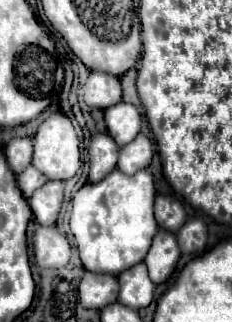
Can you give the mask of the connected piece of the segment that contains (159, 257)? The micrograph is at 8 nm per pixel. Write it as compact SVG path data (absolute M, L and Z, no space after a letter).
M159 230L153 238L153 244L149 248L149 254L145 258L145 264L149 268L149 278L155 284L165 282L179 260L179 246L177 246L177 238L175 234L171 234L169 230Z

